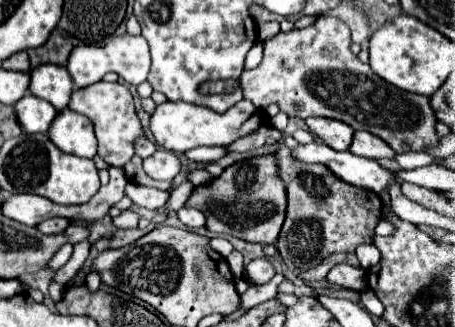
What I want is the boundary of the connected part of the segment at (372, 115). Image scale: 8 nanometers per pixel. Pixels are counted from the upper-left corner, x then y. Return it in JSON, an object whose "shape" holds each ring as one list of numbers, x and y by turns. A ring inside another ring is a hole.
{"shape":[[317,16,315,24,307,28,293,28,291,32,279,32,273,38,263,40,263,60,255,70,241,74,241,86,247,100,251,100,257,108,265,110,269,104,279,104,281,112,289,116,309,118,309,116,325,116,335,118,349,124,353,130,367,130,381,140,385,140,395,152,405,150,421,150,435,146,439,142,435,124,437,118,429,108,429,98,421,94,411,94,399,90,371,72,369,64,363,64,351,50,351,34,345,22,333,16]]}

